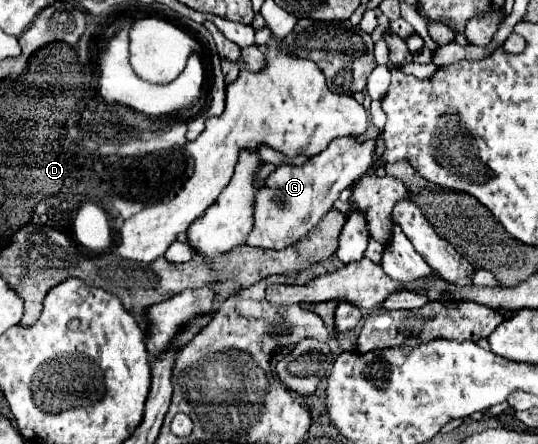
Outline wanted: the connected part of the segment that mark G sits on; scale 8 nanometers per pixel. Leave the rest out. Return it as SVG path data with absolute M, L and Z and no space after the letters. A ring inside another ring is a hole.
M333 140L327 150L305 160L301 166L279 164L255 192L253 206L253 230L249 232L245 246L253 248L287 248L301 240L309 228L313 228L329 208L333 208L339 194L349 188L359 176L373 168L375 142L359 140Z

